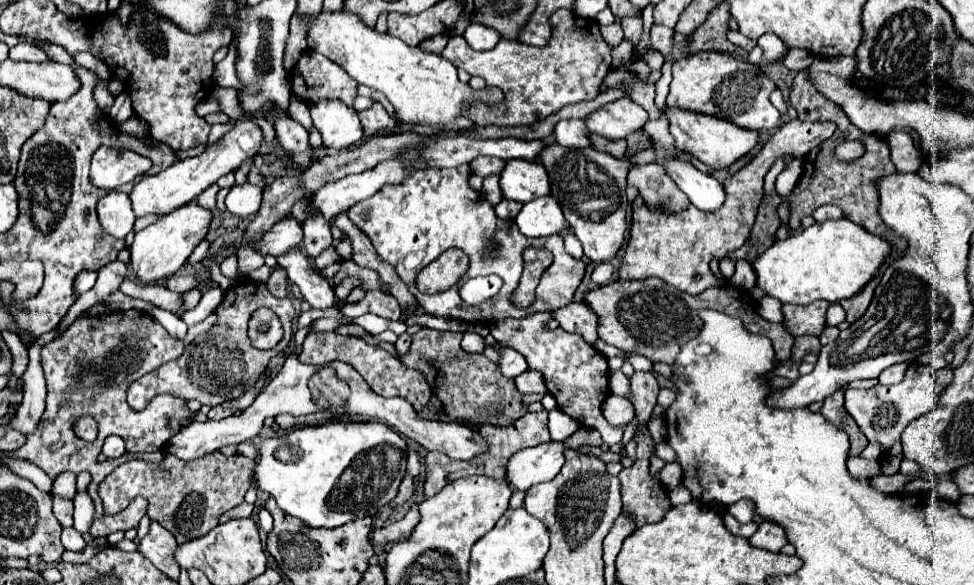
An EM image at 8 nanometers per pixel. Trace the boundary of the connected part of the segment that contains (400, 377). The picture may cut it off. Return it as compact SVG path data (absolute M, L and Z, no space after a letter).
M309 332L305 342L303 342L303 350L299 354L299 360L305 364L315 364L315 366L323 366L323 364L333 362L333 360L349 362L367 380L367 384L371 386L371 390L375 394L401 396L407 402L411 402L417 412L421 412L421 408L427 406L427 402L431 398L431 386L427 386L427 380L423 378L423 374L403 366L397 356L393 356L381 348L373 348L373 346L365 344L361 338L341 336L337 332Z

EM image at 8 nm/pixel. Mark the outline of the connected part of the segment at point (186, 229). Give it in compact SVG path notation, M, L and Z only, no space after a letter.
M189 202L187 206L181 206L179 210L159 218L159 222L137 232L131 246L131 266L135 270L135 276L141 282L151 284L175 274L193 254L195 246L207 236L211 220L213 220L211 210L201 208L197 202Z

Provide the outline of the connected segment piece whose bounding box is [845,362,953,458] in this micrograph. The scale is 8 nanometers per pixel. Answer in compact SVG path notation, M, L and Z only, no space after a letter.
M913 362L907 372L905 378L899 384L893 386L873 386L869 390L845 390L845 408L847 412L855 418L857 426L861 428L861 432L867 436L869 442L879 442L883 446L883 456L885 458L893 458L901 454L901 432L905 430L905 426L931 412L941 396L941 392L951 384L953 380L953 372L949 368L943 370L933 370L927 364L919 364Z

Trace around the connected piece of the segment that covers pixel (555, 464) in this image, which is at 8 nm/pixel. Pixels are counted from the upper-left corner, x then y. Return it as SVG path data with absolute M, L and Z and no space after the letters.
M549 442L519 450L519 454L513 454L511 462L507 462L505 480L509 486L525 492L533 484L555 478L563 466L563 448L563 442Z

